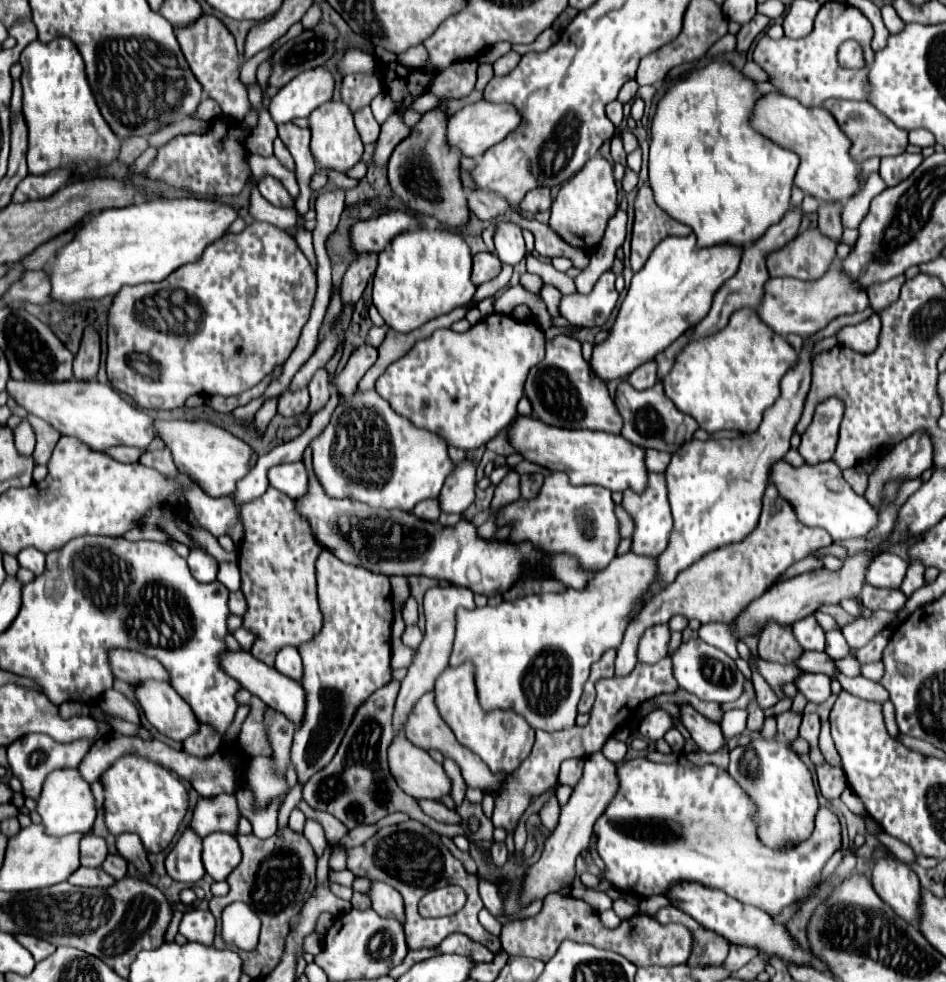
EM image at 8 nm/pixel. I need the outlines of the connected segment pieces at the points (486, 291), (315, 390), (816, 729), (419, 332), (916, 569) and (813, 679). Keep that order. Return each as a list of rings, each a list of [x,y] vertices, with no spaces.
[[[502,265],[502,271],[500,271],[498,277],[494,277],[492,281],[482,283],[482,285],[478,287],[478,291],[476,291],[476,295],[474,295],[474,301],[482,301],[484,297],[490,297],[490,295],[500,293],[500,291],[508,285],[510,277],[512,277],[512,265]]]
[[[320,369],[310,385],[308,385],[308,391],[310,391],[310,405],[308,405],[308,415],[314,415],[318,413],[320,409],[324,409],[324,405],[328,403],[330,399],[330,377],[326,373],[326,369]]]
[[[804,713],[802,725],[800,725],[800,735],[810,743],[810,757],[822,755],[818,749],[818,735],[820,735],[820,719],[816,713]]]
[[[472,301],[470,305],[464,305],[464,307],[458,307],[454,311],[450,311],[448,315],[442,315],[438,319],[432,319],[428,321],[424,327],[412,331],[412,333],[398,333],[398,331],[392,331],[388,333],[388,337],[384,337],[384,345],[378,347],[378,361],[372,365],[372,369],[364,375],[364,379],[360,381],[358,389],[374,389],[374,383],[376,379],[384,373],[384,369],[402,357],[402,353],[408,353],[408,349],[412,349],[412,345],[420,339],[428,339],[436,329],[444,329],[444,327],[450,327],[452,323],[460,321],[466,317],[466,313],[470,311],[470,307],[474,307],[476,303]]]
[[[912,561],[910,567],[908,567],[906,579],[904,579],[900,591],[902,591],[906,597],[910,597],[910,595],[912,595],[916,589],[920,589],[922,585],[926,585],[926,581],[924,581],[924,567],[922,567],[918,561]]]
[[[804,673],[798,681],[796,687],[806,695],[808,701],[822,703],[832,695],[830,689],[830,677],[828,675],[814,675],[814,673]]]

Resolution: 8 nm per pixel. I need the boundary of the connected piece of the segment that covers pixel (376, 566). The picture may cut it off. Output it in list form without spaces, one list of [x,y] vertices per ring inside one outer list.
[[[308,447],[302,457],[308,469],[308,493],[296,501],[296,511],[308,517],[314,537],[320,545],[332,551],[340,561],[370,569],[382,575],[426,575],[432,579],[446,579],[452,585],[462,585],[472,589],[474,593],[482,593],[486,597],[502,595],[508,591],[524,573],[528,563],[538,561],[544,571],[564,583],[566,587],[582,589],[590,575],[582,571],[578,561],[570,555],[552,555],[546,557],[542,551],[534,549],[530,543],[500,543],[500,541],[484,541],[476,535],[476,527],[462,519],[454,527],[444,527],[440,523],[422,521],[412,513],[404,513],[400,509],[374,509],[366,503],[354,499],[332,499],[324,493],[320,481],[312,469],[312,449]]]

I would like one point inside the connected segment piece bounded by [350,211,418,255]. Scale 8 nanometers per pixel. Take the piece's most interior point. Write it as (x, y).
(373, 235)

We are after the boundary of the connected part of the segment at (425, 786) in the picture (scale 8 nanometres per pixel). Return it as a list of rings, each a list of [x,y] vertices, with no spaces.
[[[394,737],[388,747],[388,769],[404,793],[414,799],[440,799],[450,793],[450,779],[428,751],[404,737]]]

